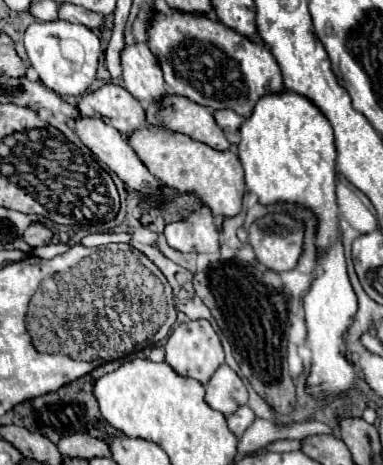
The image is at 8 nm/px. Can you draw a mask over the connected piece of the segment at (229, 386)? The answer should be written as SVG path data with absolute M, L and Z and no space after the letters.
M224 363L218 367L218 371L208 381L204 401L212 409L224 415L230 415L248 401L248 391L242 379Z

